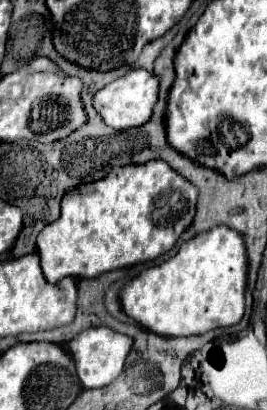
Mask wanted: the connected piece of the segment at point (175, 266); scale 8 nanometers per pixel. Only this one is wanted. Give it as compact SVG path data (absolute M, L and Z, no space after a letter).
M217 225L183 243L169 261L143 269L119 291L119 303L129 317L155 335L191 337L239 323L245 311L245 283L245 241L227 225Z

